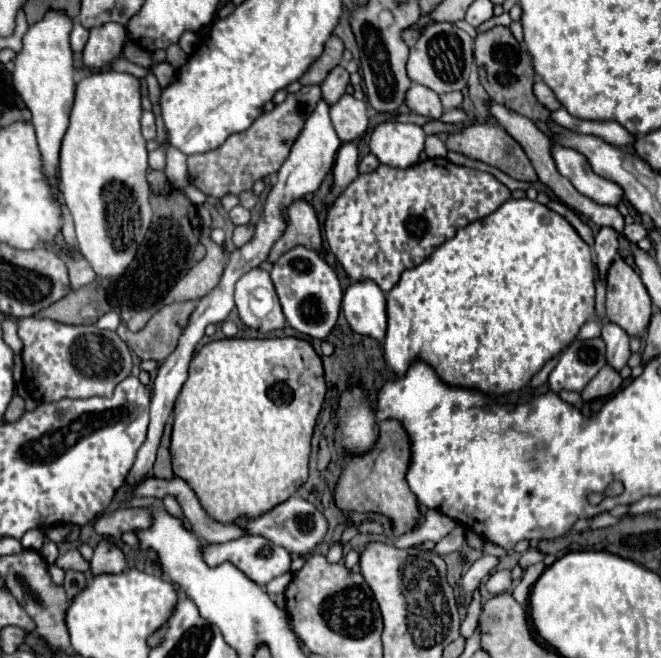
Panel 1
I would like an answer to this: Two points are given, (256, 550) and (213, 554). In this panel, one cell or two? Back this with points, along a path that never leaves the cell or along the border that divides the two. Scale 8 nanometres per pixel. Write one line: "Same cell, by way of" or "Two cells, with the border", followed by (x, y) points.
Same cell, by way of (235, 549)

